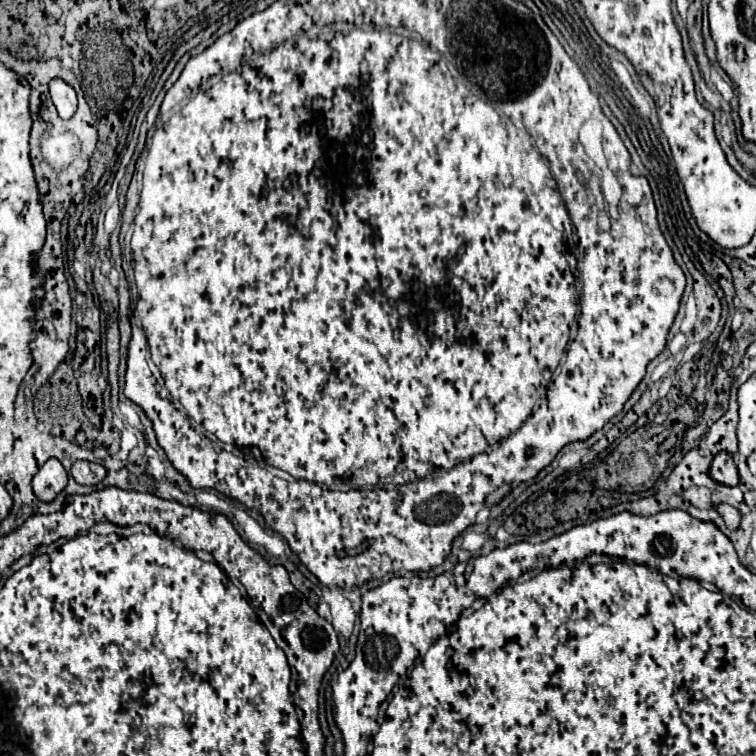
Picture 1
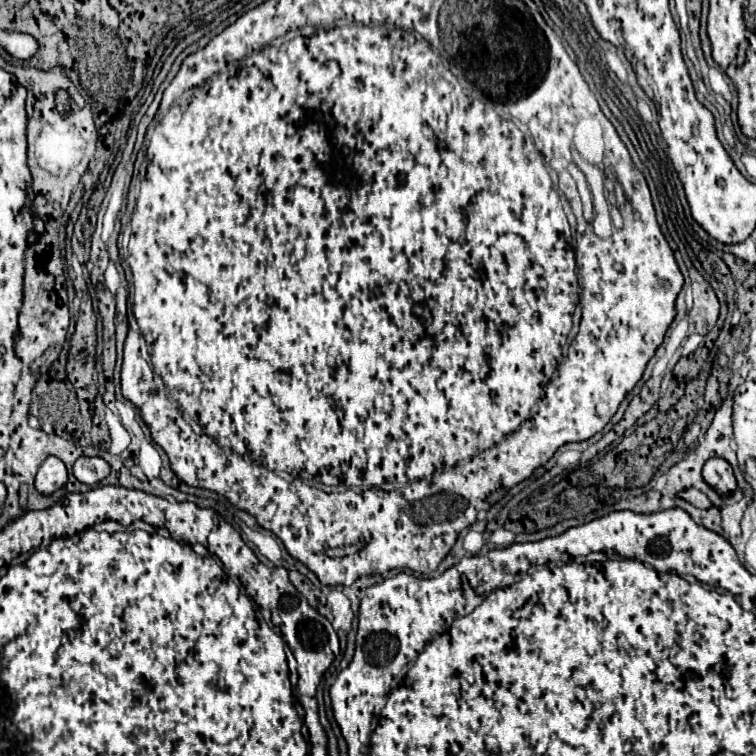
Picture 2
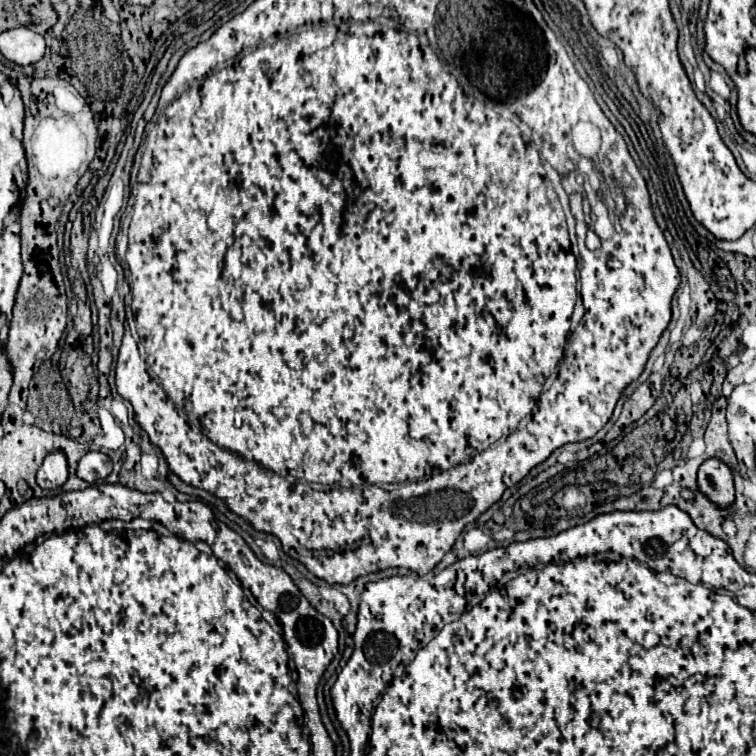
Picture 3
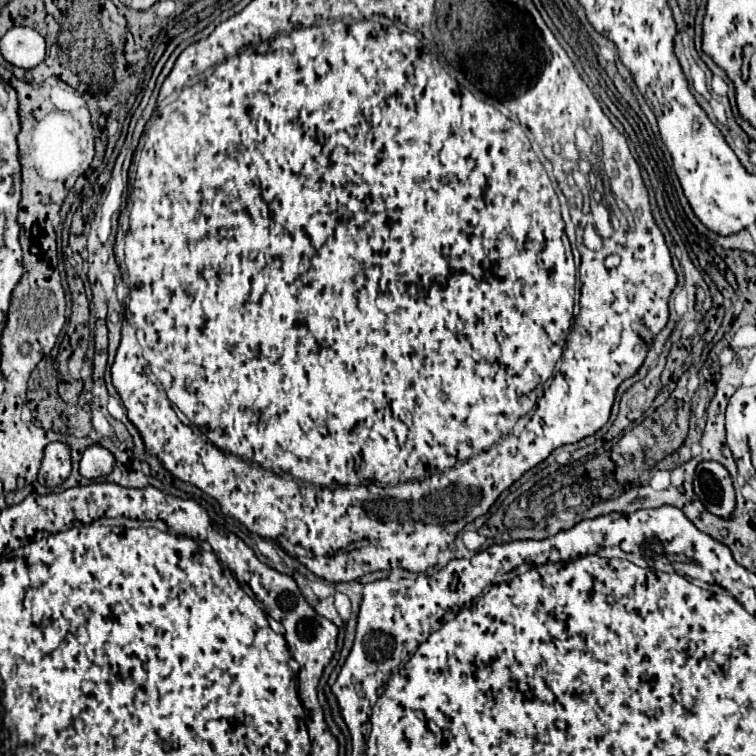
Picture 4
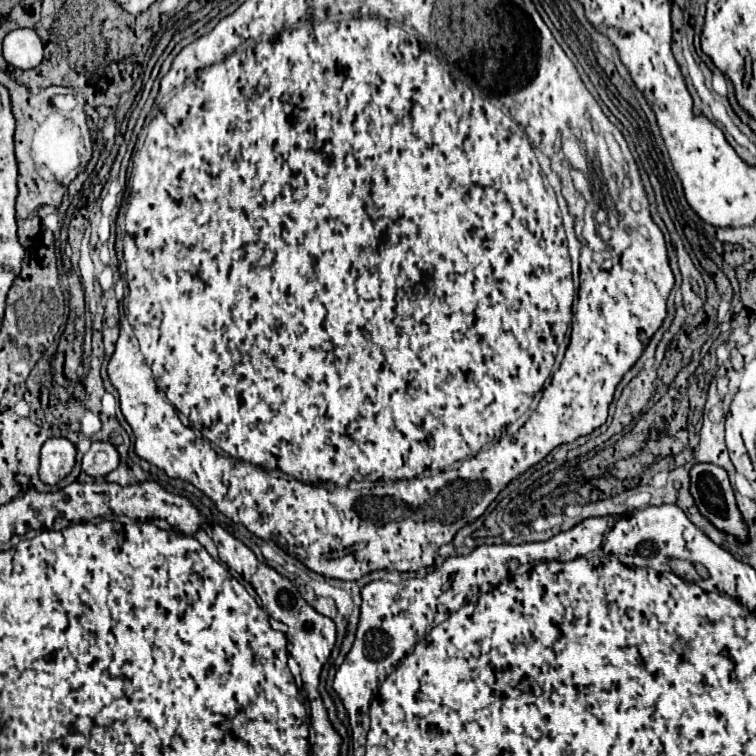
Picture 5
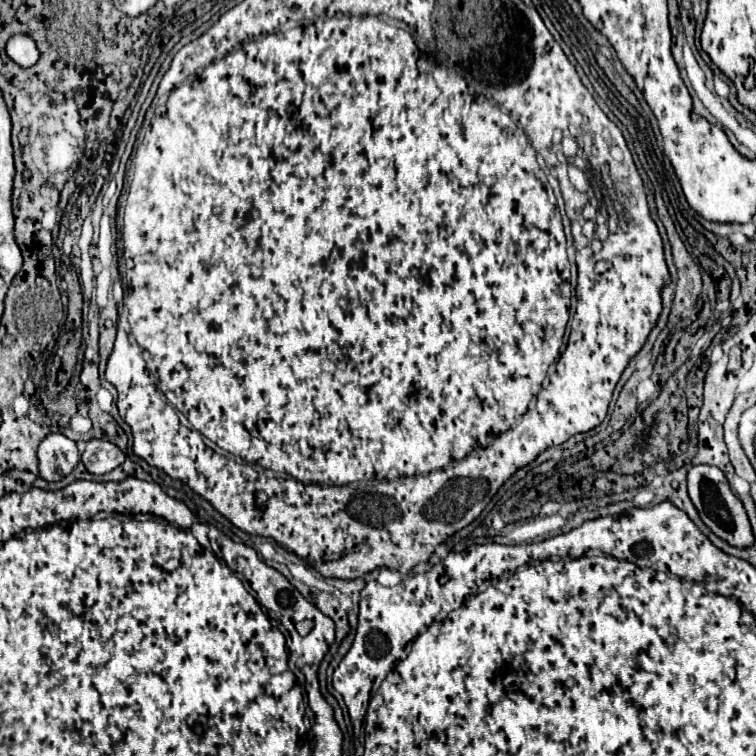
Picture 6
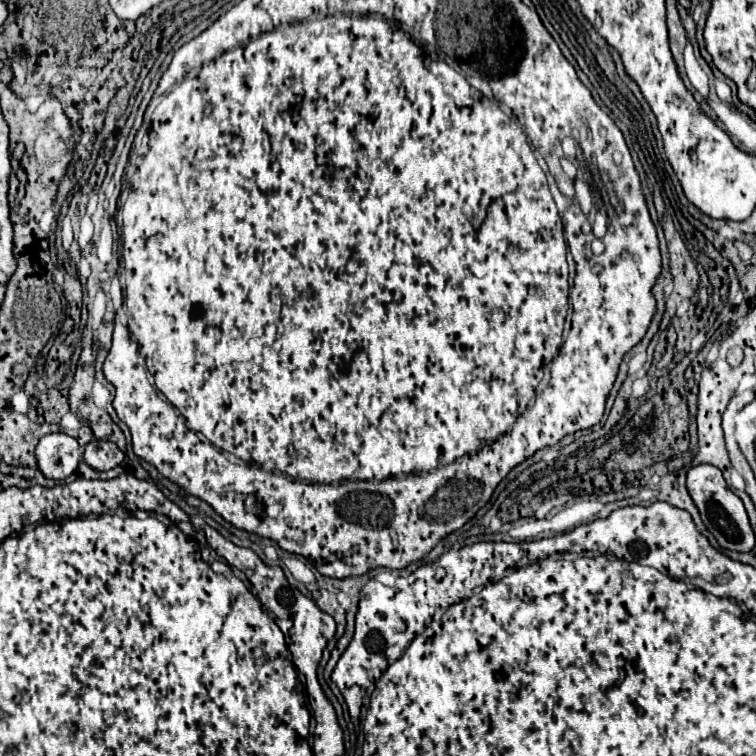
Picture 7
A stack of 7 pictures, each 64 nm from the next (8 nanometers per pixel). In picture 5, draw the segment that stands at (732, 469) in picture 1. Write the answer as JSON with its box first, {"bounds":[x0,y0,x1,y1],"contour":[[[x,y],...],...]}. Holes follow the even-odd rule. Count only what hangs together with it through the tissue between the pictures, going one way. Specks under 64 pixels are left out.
{"bounds":[690,464,746,540],"contour":[[[694,464],[690,470],[690,492],[700,512],[722,532],[746,540],[746,524],[738,512],[728,474],[716,464]]]}

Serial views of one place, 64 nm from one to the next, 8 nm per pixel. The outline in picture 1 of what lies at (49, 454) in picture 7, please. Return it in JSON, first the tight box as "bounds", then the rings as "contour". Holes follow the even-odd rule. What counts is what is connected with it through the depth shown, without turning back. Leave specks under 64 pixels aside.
{"bounds":[32,458,68,502],"contour":[[[50,458],[34,476],[32,490],[38,496],[38,500],[52,502],[66,488],[66,482],[68,482],[68,474],[64,466],[56,458]]]}

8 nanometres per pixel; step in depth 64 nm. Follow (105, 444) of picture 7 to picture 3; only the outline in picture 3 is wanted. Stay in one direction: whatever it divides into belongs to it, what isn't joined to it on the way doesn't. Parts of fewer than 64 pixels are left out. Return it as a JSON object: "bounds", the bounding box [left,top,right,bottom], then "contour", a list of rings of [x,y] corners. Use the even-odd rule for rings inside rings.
{"bounds":[78,452,112,484],"contour":[[[88,452],[78,462],[78,478],[82,478],[88,484],[94,484],[98,480],[104,480],[112,472],[112,460],[102,452]]]}

